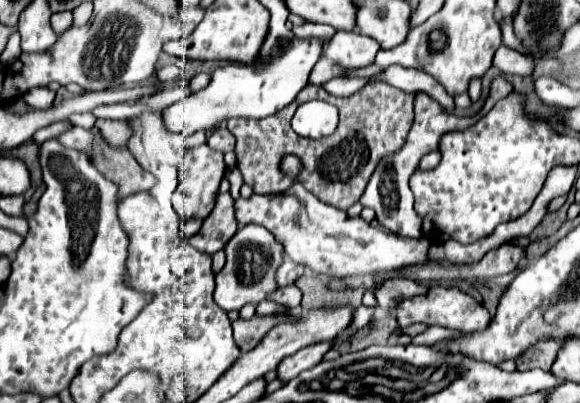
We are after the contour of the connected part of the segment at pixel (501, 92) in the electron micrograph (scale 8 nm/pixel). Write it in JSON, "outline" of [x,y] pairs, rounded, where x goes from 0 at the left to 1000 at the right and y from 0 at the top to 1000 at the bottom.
{"outline":[[[860,189],[850,199],[847,208],[847,238],[840,243],[840,258],[833,268],[833,278],[822,288],[822,293],[791,293],[784,283],[774,283],[767,278],[747,243],[740,243],[736,233],[719,233],[716,238],[716,303],[709,313],[709,328],[705,328],[705,342],[698,352],[698,367],[691,377],[684,377],[684,387],[667,387],[667,397],[660,397],[653,412],[650,412],[650,427],[643,427],[636,457],[633,457],[633,471],[626,476],[622,486],[622,506],[633,511],[633,516],[643,516],[647,531],[650,531],[650,551],[667,566],[674,581],[684,581],[684,586],[698,586],[698,591],[726,591],[726,541],[716,531],[712,521],[712,476],[705,467],[705,442],[709,432],[719,422],[726,392],[747,372],[753,372],[757,362],[757,347],[764,333],[778,328],[778,323],[802,323],[809,318],[812,308],[819,308],[829,288],[836,288],[843,278],[843,268],[871,243],[878,228],[881,228],[881,208]]]}

